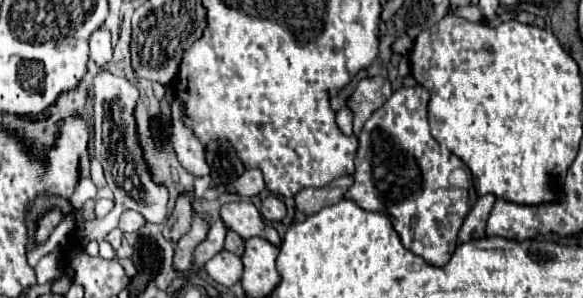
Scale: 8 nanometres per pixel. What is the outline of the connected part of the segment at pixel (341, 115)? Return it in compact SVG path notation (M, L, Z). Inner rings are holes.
M343 107L343 109L337 113L337 125L339 125L339 129L341 129L345 135L353 135L351 121L353 121L353 117L351 117L351 111L349 111L347 107Z

